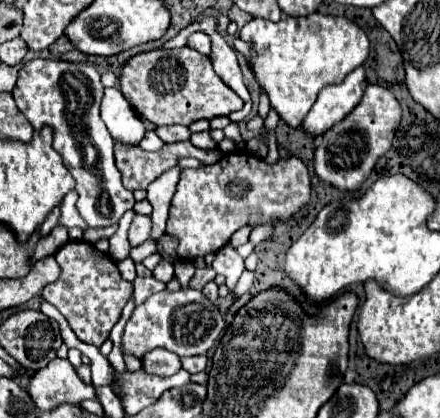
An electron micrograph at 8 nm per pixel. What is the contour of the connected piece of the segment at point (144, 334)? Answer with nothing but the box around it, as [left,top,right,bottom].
[123,289,225,357]

